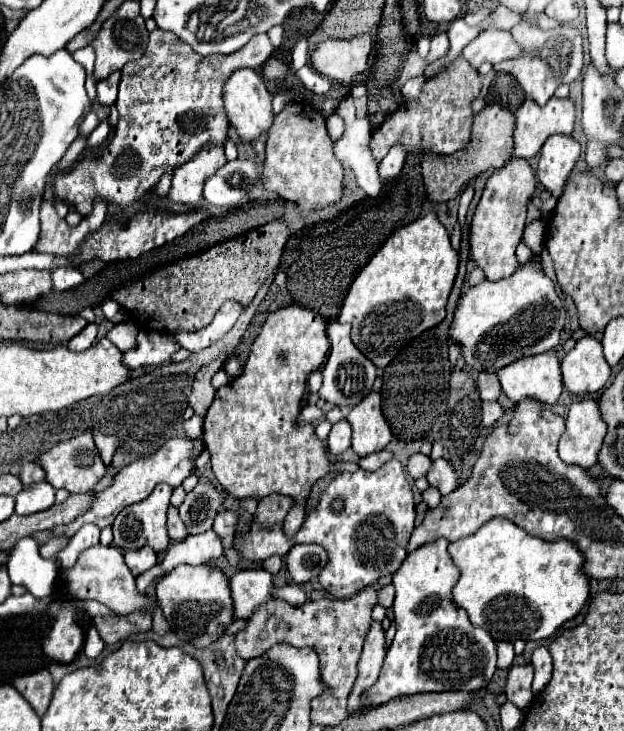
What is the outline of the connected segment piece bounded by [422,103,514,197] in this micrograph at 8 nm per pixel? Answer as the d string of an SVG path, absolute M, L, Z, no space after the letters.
M490 103L482 113L474 117L472 125L472 141L468 149L462 149L454 155L424 155L422 157L422 177L428 191L428 197L456 197L468 179L480 175L482 171L494 167L500 169L506 161L512 159L514 151L514 113L510 109L500 107L498 103Z

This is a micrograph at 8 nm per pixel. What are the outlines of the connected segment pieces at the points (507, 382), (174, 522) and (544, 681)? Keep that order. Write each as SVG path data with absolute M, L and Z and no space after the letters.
M554 353L518 359L514 365L500 369L498 379L502 393L514 403L536 399L544 405L554 405L564 389L560 363Z
M170 505L170 509L168 509L168 533L170 533L170 539L172 539L172 541L182 541L182 539L188 537L186 525L182 523L182 519L180 519L180 515L178 515L178 509L172 507L172 505Z
M538 647L534 651L534 655L532 655L530 665L534 667L534 675L536 675L534 683L532 683L532 693L536 695L548 685L548 681L552 677L552 657L550 657L548 649L546 647Z

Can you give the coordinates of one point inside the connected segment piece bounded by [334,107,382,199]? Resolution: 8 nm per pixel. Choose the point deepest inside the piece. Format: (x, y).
(352, 150)

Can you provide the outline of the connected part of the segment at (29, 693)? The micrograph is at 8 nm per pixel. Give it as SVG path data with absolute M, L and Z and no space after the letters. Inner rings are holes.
M38 671L32 675L22 675L18 679L14 679L14 687L22 693L22 697L34 707L34 711L38 715L44 715L50 699L52 699L52 691L54 691L54 683L50 677L50 671Z

